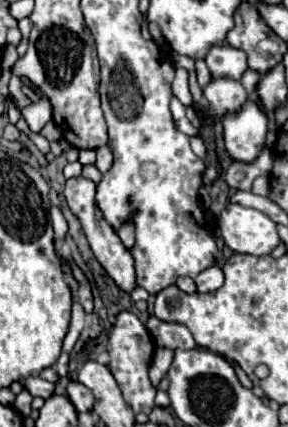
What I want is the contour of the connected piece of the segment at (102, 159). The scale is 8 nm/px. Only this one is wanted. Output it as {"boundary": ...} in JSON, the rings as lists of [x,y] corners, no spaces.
{"boundary":[[[103,145],[103,147],[99,147],[99,149],[96,149],[96,154],[96,167],[101,173],[107,172],[111,168],[114,160],[113,153],[111,153],[111,149],[109,149],[107,145]]]}

